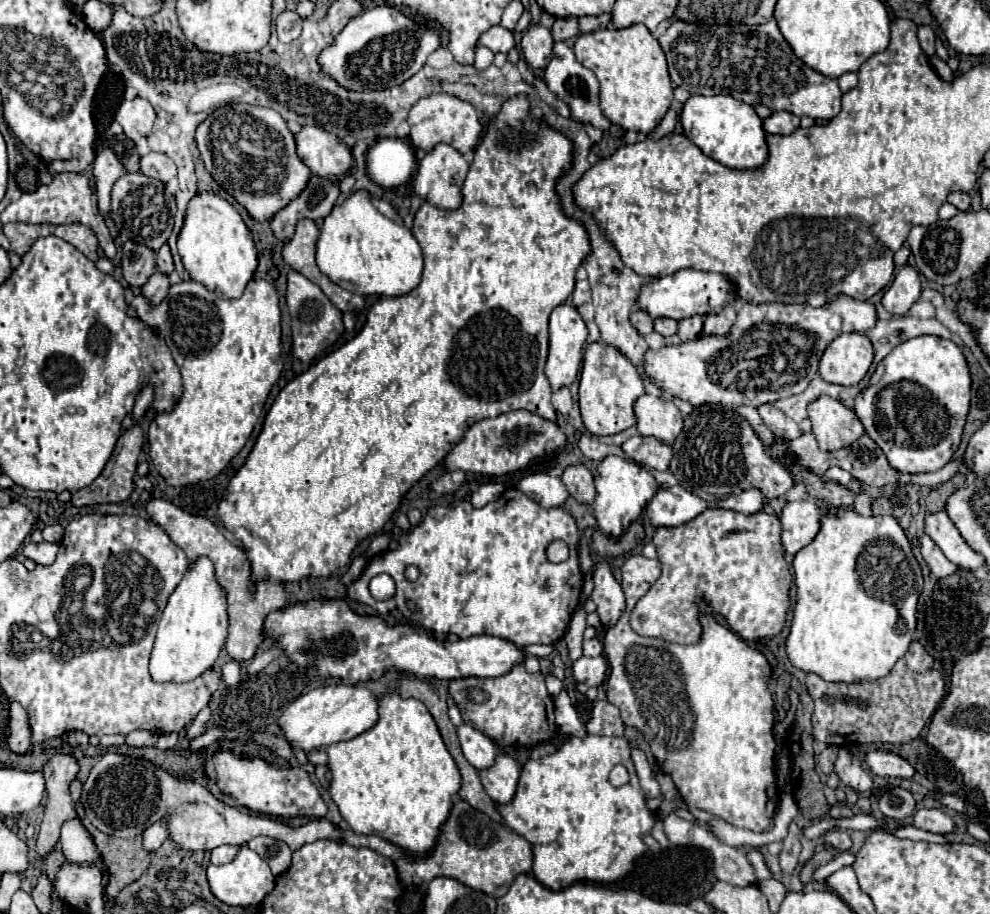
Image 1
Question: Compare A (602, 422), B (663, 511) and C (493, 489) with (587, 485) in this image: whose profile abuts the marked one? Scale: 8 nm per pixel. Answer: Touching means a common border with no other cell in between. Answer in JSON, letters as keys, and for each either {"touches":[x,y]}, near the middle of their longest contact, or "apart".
{"A":"apart","B":"apart","C":"apart"}

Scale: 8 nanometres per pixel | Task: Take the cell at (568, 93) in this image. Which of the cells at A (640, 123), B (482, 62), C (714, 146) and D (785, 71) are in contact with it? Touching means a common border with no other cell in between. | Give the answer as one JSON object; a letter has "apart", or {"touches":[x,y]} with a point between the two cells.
{"A":{"touches":[597,81]},"B":"apart","C":"apart","D":"apart"}

